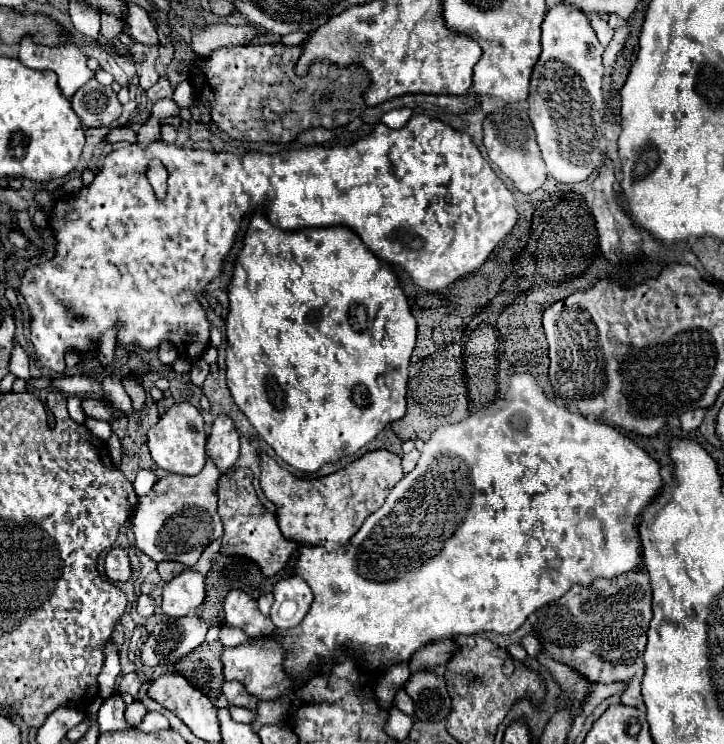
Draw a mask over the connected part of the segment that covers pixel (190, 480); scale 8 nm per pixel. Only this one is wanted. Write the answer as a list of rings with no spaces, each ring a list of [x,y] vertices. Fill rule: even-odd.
[[[208,459],[202,473],[194,477],[186,475],[166,475],[152,491],[138,499],[138,505],[130,517],[134,527],[136,545],[152,557],[154,561],[180,561],[186,567],[192,567],[202,551],[216,539],[222,537],[224,529],[216,513],[218,503],[218,479],[220,471]]]

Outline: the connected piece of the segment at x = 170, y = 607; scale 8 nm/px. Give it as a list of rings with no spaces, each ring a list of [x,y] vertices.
[[[186,569],[164,585],[162,611],[168,617],[190,615],[204,601],[204,575]]]

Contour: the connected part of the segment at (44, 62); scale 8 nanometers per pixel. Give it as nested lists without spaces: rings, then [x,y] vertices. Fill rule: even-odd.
[[[24,37],[18,59],[30,69],[54,71],[58,75],[60,91],[66,99],[72,99],[72,95],[94,77],[86,65],[86,55],[74,43],[64,43],[62,47],[44,47]]]

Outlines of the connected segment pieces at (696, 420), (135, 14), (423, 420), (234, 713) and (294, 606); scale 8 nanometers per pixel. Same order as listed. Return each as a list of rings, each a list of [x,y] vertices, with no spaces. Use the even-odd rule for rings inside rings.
[[[692,409],[692,411],[686,411],[682,417],[680,417],[680,423],[682,423],[682,431],[694,431],[700,427],[702,419],[704,419],[704,413],[706,409]]]
[[[128,3],[128,13],[124,19],[124,33],[128,33],[140,43],[158,45],[158,35],[152,21],[148,19],[148,13],[134,3]]]
[[[408,403],[406,415],[392,425],[392,431],[402,439],[422,439],[428,433],[428,403]]]
[[[228,707],[228,711],[230,711],[230,717],[234,717],[234,721],[240,721],[240,723],[250,723],[250,721],[254,721],[254,711],[250,711],[250,709]]]
[[[292,575],[288,579],[280,579],[274,587],[274,605],[270,609],[270,619],[278,629],[292,629],[300,625],[310,605],[312,589],[302,577]]]

